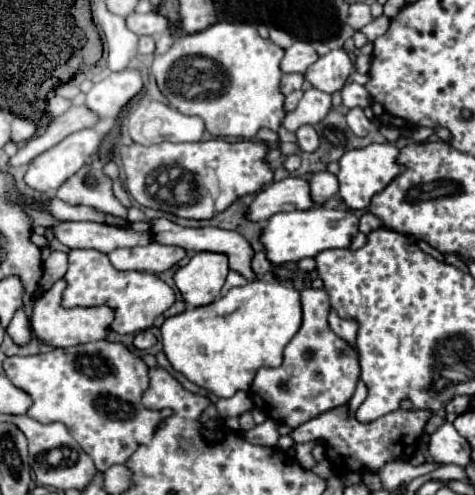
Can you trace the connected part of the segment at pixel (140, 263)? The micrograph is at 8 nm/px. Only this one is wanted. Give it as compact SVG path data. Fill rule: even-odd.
M150 243L144 247L130 247L130 249L114 249L108 253L110 263L120 271L148 271L148 273L162 273L174 267L180 259L186 257L184 249L174 245L158 245Z

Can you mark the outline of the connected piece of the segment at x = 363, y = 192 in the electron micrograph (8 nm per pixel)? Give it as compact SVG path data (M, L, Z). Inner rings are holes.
M372 143L364 149L352 149L342 155L340 163L340 197L350 209L366 209L370 205L370 199L378 195L394 177L406 171L404 165L400 165L398 159L398 147L392 143Z

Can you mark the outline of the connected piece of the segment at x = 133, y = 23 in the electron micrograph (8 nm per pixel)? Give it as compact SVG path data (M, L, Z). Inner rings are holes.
M146 13L146 15L130 15L126 17L128 27L138 35L158 35L170 29L170 21L162 13Z

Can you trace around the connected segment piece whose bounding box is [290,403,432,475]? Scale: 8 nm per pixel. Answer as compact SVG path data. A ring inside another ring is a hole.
M346 403L298 425L296 429L292 429L290 437L294 439L296 445L320 441L326 449L328 461L332 463L334 471L340 475L378 473L390 461L396 461L396 459L410 461L410 457L416 451L416 445L420 443L420 435L424 433L424 427L430 415L432 413L428 409L410 409L410 405L402 405L402 409L396 409L394 413L388 413L386 417L378 417L378 421L370 421L362 425L362 421L358 421L354 413L350 413Z

